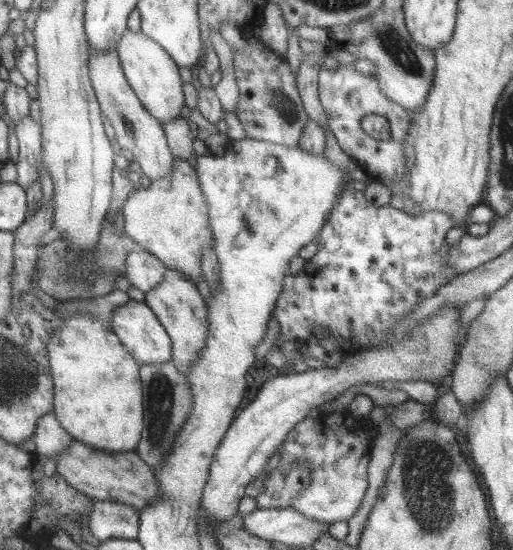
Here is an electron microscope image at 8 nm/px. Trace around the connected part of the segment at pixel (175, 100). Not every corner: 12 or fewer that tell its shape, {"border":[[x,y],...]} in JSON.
{"border":[[126,29],[115,53],[146,113],[161,124],[184,104],[179,68]]}

